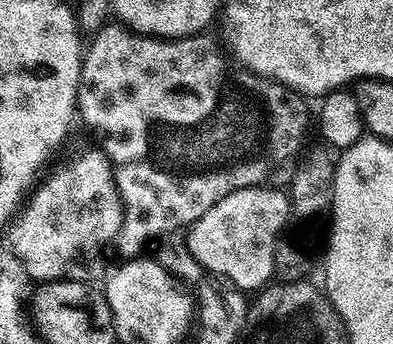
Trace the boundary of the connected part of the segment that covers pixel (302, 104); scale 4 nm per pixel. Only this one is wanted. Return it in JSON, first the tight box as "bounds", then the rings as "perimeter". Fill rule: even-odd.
{"bounds":[77,23,311,259],"perimeter":[[[106,23],[92,34],[93,42],[88,42],[83,53],[81,62],[82,78],[89,77],[113,77],[110,85],[97,85],[89,89],[89,81],[81,80],[77,88],[77,111],[80,114],[79,121],[86,125],[95,136],[98,137],[99,148],[104,153],[113,167],[113,178],[117,184],[117,190],[121,196],[121,229],[113,239],[112,248],[117,249],[121,259],[137,259],[141,253],[156,237],[165,237],[176,229],[185,229],[193,225],[197,220],[208,218],[219,199],[230,197],[240,189],[250,189],[253,185],[264,185],[268,183],[273,187],[285,187],[297,174],[301,157],[301,148],[311,133],[311,105],[302,94],[296,93],[294,89],[288,89],[277,81],[271,81],[268,77],[261,77],[258,73],[252,73],[240,63],[234,63],[230,54],[221,50],[221,45],[209,35],[194,35],[192,37],[174,37],[166,39],[163,37],[146,37],[144,33],[135,33],[127,25],[120,23]]]}

